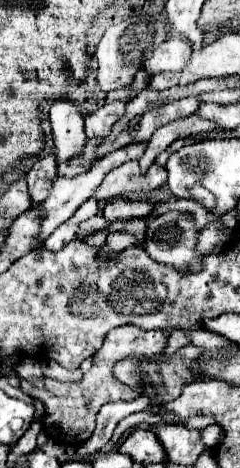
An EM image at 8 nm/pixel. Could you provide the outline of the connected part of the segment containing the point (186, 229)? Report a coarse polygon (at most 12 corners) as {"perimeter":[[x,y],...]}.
{"perimeter":[[166,212],[146,228],[152,260],[200,272],[194,218]]}

